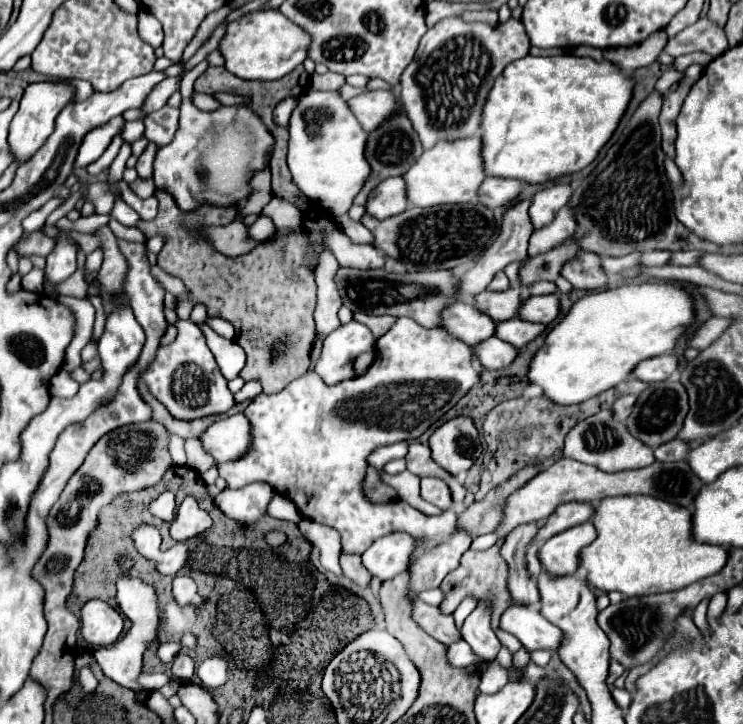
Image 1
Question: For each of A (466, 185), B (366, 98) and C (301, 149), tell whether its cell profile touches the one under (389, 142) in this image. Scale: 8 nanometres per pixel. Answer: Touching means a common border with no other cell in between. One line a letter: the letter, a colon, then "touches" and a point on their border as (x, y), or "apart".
A: touches (413, 163)
B: touches (384, 120)
C: touches (369, 167)

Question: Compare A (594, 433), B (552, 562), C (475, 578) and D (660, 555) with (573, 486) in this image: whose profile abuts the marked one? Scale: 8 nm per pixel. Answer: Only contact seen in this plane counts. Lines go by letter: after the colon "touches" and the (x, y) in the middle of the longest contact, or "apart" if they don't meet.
A: touches (606, 470)
B: apart
C: touches (486, 549)
D: touches (645, 494)

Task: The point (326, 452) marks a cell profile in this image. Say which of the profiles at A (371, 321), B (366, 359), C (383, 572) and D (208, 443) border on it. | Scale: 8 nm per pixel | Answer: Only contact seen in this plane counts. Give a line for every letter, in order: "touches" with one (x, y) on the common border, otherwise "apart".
A: touches (388, 330)
B: touches (369, 366)
C: touches (390, 534)
D: touches (249, 445)

